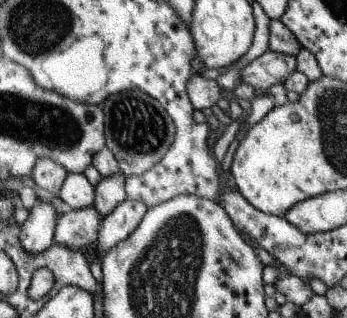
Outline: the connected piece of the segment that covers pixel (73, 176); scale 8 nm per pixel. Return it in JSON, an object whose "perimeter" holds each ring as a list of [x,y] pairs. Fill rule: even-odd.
{"perimeter":[[[69,173],[55,197],[59,198],[68,210],[84,209],[92,205],[94,186],[87,181],[83,173]]]}

